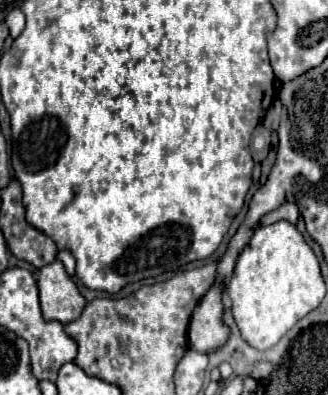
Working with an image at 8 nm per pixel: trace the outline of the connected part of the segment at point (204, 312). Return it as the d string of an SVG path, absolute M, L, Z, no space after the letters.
M215 282L199 300L189 324L189 348L211 354L229 338L229 326L223 322L223 292L225 284Z

